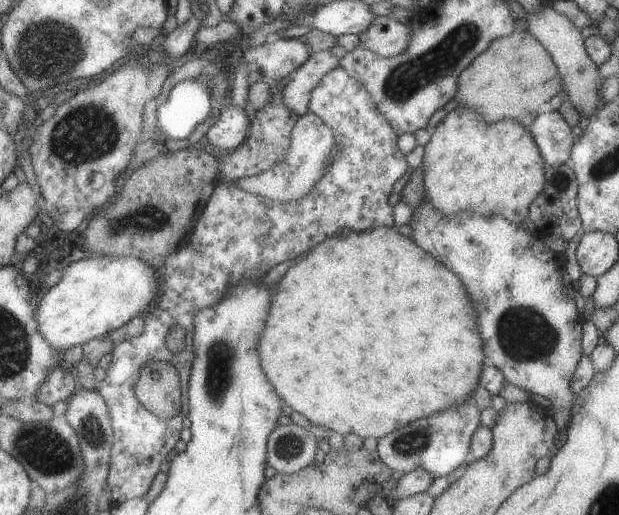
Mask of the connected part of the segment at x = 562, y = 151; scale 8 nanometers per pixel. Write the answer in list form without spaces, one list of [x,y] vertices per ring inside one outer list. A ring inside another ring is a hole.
[[[560,112],[537,115],[528,130],[546,166],[570,164],[576,136]]]

